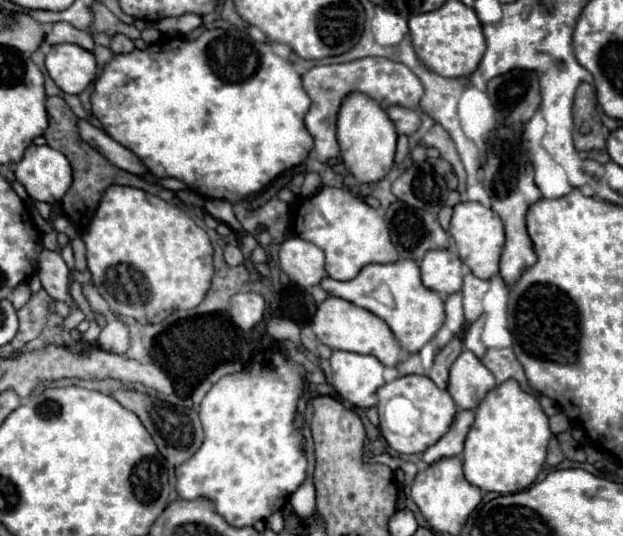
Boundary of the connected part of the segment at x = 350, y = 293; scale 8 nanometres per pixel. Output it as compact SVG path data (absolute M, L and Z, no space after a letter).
M399 260L393 264L367 264L353 280L339 282L333 278L325 278L321 282L321 288L325 288L331 296L349 300L385 320L399 346L407 354L419 352L429 340L433 340L435 332L445 320L443 296L421 284L419 266L413 260Z

